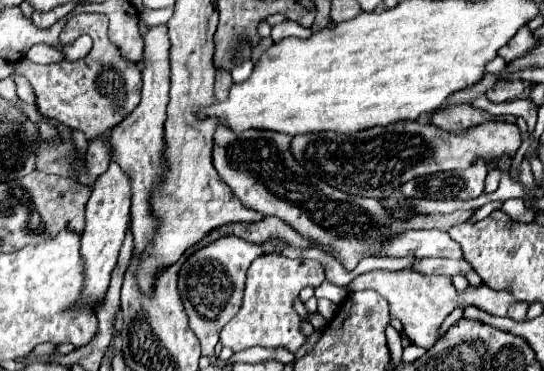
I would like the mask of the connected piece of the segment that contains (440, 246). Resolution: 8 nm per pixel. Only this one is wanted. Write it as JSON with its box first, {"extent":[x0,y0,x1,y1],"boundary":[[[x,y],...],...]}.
{"extent":[386,230,462,258],"boundary":[[[410,230],[402,238],[386,242],[388,256],[414,256],[414,258],[462,258],[462,248],[440,230]]]}

